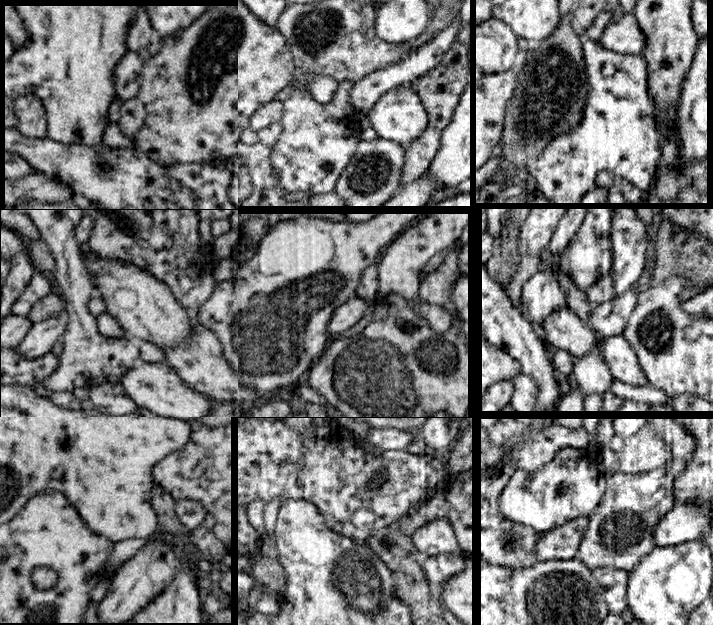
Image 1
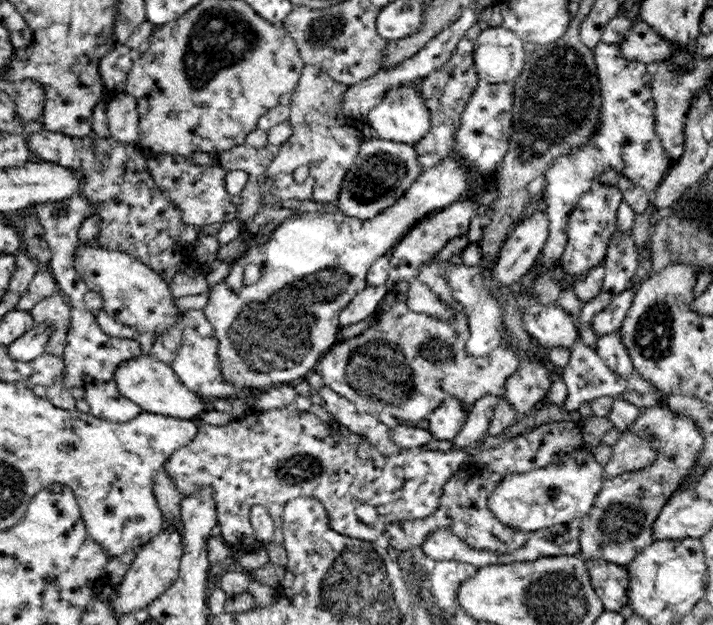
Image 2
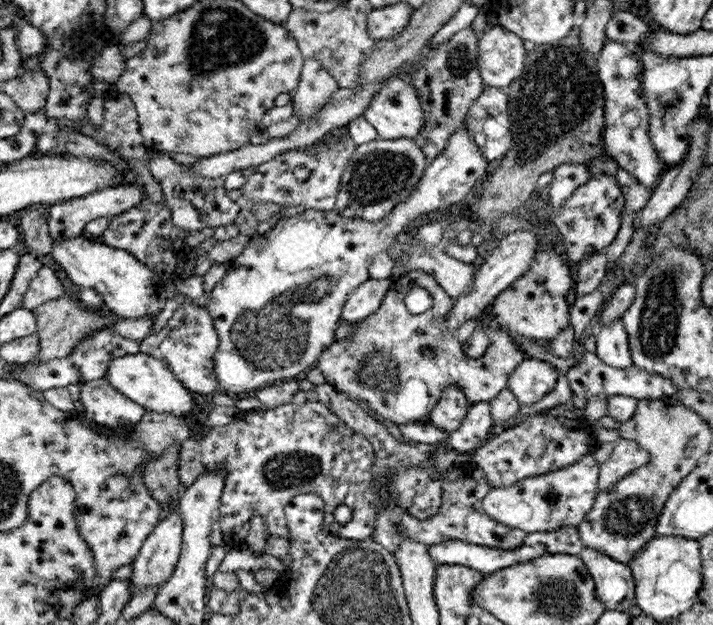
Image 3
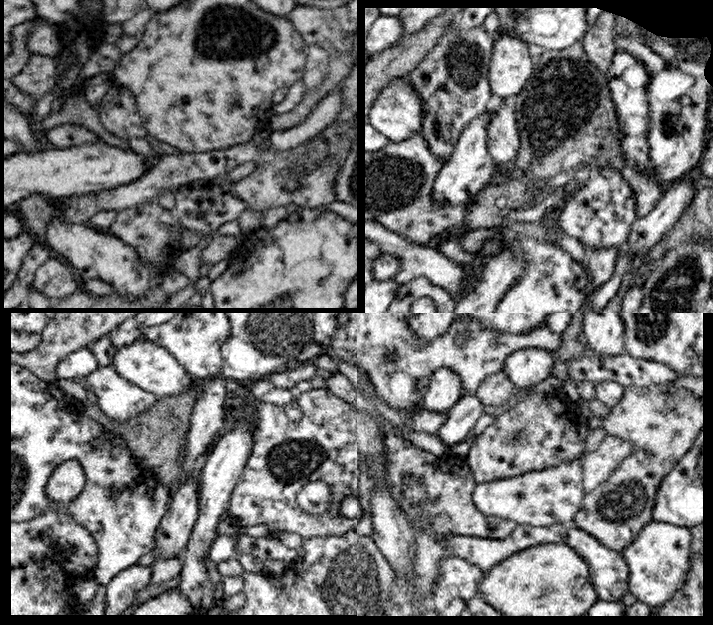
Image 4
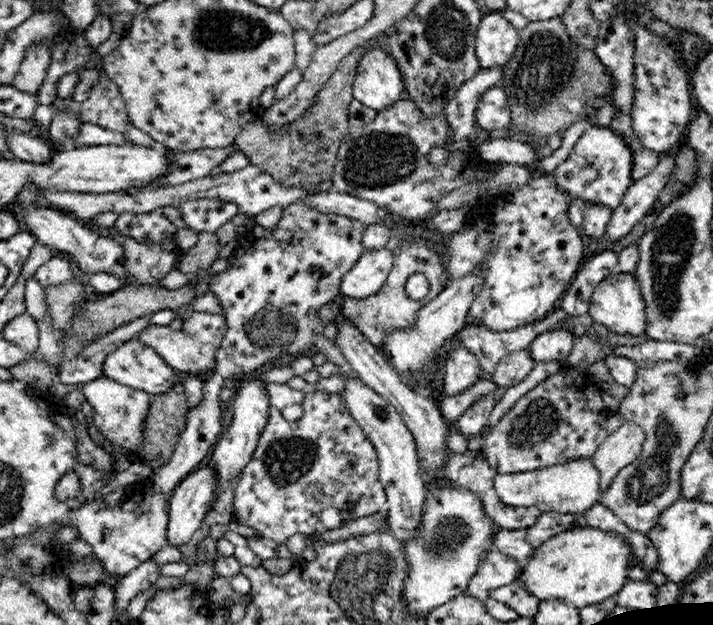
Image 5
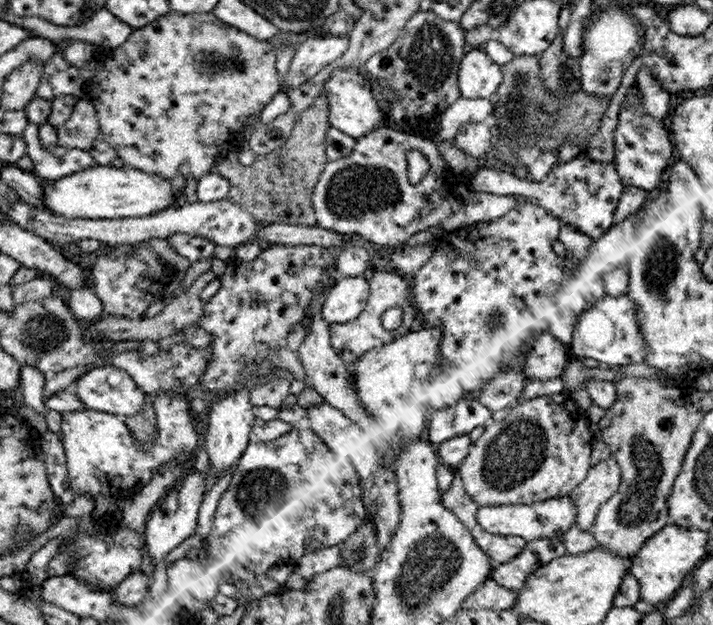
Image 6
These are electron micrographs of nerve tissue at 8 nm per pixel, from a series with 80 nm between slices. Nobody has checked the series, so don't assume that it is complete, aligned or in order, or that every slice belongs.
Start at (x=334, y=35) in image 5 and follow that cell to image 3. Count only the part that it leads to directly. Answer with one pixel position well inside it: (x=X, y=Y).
(x=387, y=22)

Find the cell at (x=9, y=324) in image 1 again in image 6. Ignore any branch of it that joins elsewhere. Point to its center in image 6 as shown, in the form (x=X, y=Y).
(x=6, y=373)

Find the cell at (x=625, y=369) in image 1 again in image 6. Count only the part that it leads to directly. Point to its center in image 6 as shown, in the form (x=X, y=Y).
(x=609, y=332)

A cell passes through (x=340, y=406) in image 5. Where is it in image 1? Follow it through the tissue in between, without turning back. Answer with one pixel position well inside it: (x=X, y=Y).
(x=222, y=467)

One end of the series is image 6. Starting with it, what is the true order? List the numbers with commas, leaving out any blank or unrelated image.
6, 5, 4, 3, 2, 1

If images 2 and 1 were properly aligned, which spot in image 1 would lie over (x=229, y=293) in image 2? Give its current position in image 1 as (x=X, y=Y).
(x=230, y=294)

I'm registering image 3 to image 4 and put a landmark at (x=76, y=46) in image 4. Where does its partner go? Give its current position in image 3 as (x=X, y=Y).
(x=73, y=51)

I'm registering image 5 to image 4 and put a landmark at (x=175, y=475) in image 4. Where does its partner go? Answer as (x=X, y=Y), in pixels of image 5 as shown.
(x=175, y=479)

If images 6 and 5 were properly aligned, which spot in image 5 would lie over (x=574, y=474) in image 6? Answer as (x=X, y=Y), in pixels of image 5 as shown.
(x=591, y=444)

